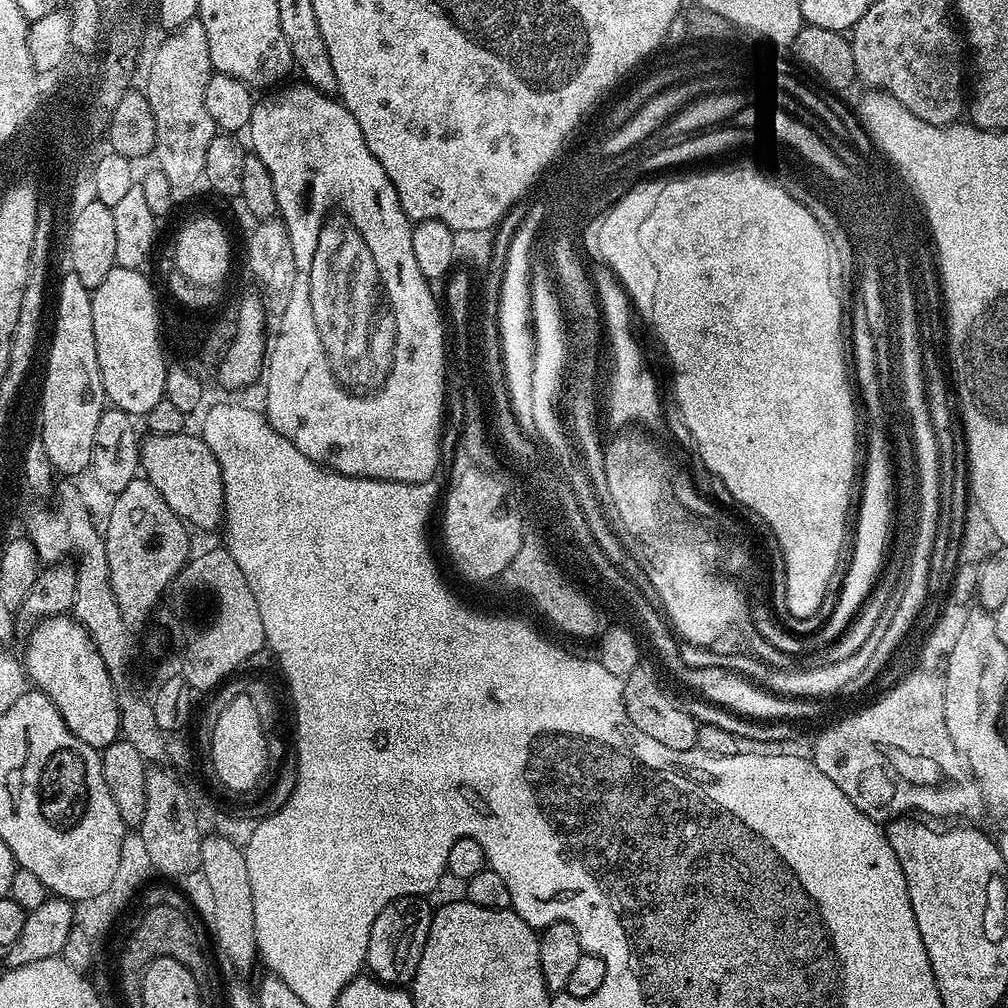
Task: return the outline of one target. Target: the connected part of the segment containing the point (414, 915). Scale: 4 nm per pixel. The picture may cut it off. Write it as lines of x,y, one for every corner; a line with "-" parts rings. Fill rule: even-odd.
404,896
388,904
375,918
370,930
370,942
367,943
365,960
369,973
375,979
393,986
404,986
411,983
430,930
434,908
429,902
427,897

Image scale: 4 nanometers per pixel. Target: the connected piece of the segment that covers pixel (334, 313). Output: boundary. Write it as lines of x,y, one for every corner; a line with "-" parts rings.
297,82
297,84
296,84
296,85
294,85
294,86
293,86
293,88
284,88
284,89
283,89
283,88
284,88
284,87
281,87
281,88
280,88
280,89
279,89
279,90
276,90
276,91
280,91
280,90
281,90
281,92
276,92
276,91
273,91
273,92
272,92
272,93
271,93
271,94
268,94
268,95
272,95
272,94
273,94
273,96
268,96
268,97
266,97
266,98
265,98
265,100
260,100
260,99
257,99
257,100
256,100
256,101
255,101
255,103
253,103
253,106
252,106
252,117
251,117
251,118
250,118
250,122
249,122
249,123
248,123
248,127
247,127
247,129
246,129
246,132
247,132
247,135
249,135
249,134
250,134
250,135
252,135
252,146
251,146
251,144
250,144
250,148
251,148
251,151
252,151
252,152
253,152
253,153
255,153
255,154
256,154
256,156
257,156
257,157
258,157
258,158
260,158
260,159
261,159
261,160
262,160
262,163
263,163
263,164
264,164
264,165
265,165
265,166
266,166
266,169
267,169
267,170
268,170
268,171
269,171
269,172
270,172
270,177
271,177
271,181
272,181
272,182
273,182
273,192
274,192
274,198
276,198
276,199
277,199
277,206
278,206
278,208
279,208
279,211
278,211
278,216
279,216
279,219
281,219
281,220
283,220
283,221
284,221
284,225
285,225
285,226
286,226
286,230
287,230
287,231
288,231
288,233
289,233
289,234
290,234
290,246
292,246
292,247
293,247
293,248
294,248
294,266
295,266
295,267
296,267
296,277
295,277
295,278
294,278
294,294
290,294
290,302
289,302
289,304
287,304
287,305
286,305
286,314
282,314
282,315
281,315
281,316
279,316
279,318
278,318
278,324
280,324
280,333
278,333
278,334
277,334
277,336
276,336
276,345
274,345
274,343
273,343
273,344
272,344
272,345
271,345
271,348
270,348
270,355
269,355
269,356
268,356
268,357
267,357
267,360
266,360
266,378
267,378
267,376
268,376
268,389
266,389
266,390
265,390
265,392
264,392
264,405
262,405
262,411
263,411
263,413
264,413
264,415
265,415
265,416
267,416
267,417
268,417
268,424
269,424
269,425
270,425
270,427
271,427
271,428
273,428
273,429
274,429
274,430
278,430
278,434
282,434
282,438
286,438
286,439
287,439
287,440
289,440
289,441
290,441
290,442
294,442
294,446
298,446
298,450
302,450
302,454
306,454
306,458
310,458
310,459
311,459
311,460
313,460
313,461
314,461
314,463
315,463
315,464
321,464
321,466
323,466
323,468
328,468
328,469
330,469
330,470
331,470
331,471
332,471
332,472
337,472
337,473
338,473
338,474
342,474
342,475
343,475
343,476
357,476
357,477
358,477
358,478
370,478
370,479
371,479
371,480
389,480
389,481
390,481
390,482
402,482
402,483
403,483
403,484
417,484
417,483
418,483
418,482
426,482
426,481
427,481
427,480
431,480
431,479
433,479
433,477
435,477
435,476
436,476
436,475
437,475
437,474
436,474
436,473
435,473
435,472
436,472
436,467
438,467
438,468
440,468
440,467
441,467
441,464
442,464
442,463
441,463
441,452
440,452
440,442
441,442
441,433
442,433
442,432
443,432
443,430
444,430
444,427
445,427
445,425
446,425
446,403
445,403
445,383
446,383
446,366
445,366
445,370
444,370
444,328
445,328
445,329
446,329
446,320
445,320
445,317
444,317
444,316
443,316
443,315
442,315
442,308
441,308
441,305
440,305
440,304
439,304
439,303
438,303
438,296
437,296
437,293
436,293
436,296
435,296
435,294
434,294
434,293
432,293
432,288
433,288
433,285
432,285
432,284
431,284
431,283
430,283
430,282
429,282
429,281
428,281
428,279
427,279
427,278
426,278
426,277
424,277
424,275
423,275
423,274
422,274
422,270
418,270
418,261
417,261
417,260
415,260
415,258
414,258
414,242
413,242
413,241
412,241
412,230
413,230
413,227
414,227
414,224
413,224
413,221
411,221
411,220
409,220
409,218
408,218
408,216
407,216
407,215
406,215
406,214
405,214
405,212
404,212
404,211
403,211
403,210
402,210
402,206
401,206
401,205
400,205
400,203
399,203
399,202
398,202
398,194
397,194
397,193
396,193
396,191
395,191
395,190
394,190
394,186
393,186
393,185
392,185
392,183
391,183
391,182
389,182
389,181
388,181
388,179
387,179
387,178
386,178
386,170
382,170
382,169
381,169
381,168
380,168
380,163
379,163
379,162
378,162
378,158
374,158
374,154
370,154
370,146
366,146
366,138
362,138
362,130
358,130
358,122
354,122
354,114
350,114
350,110
349,110
349,109
348,109
348,108
347,108
347,107
346,107
346,106
345,106
345,104
343,104
343,102
341,102
341,101
340,101
340,100
339,100
339,99
336,99
336,98
333,98
333,97
332,97
332,96
331,96
331,95
329,95
329,93
327,93
327,92
319,92
319,91
318,91
318,90
317,90
317,88
311,88
311,86
310,86
310,85
309,85
309,84
306,84
306,83
303,83
303,82

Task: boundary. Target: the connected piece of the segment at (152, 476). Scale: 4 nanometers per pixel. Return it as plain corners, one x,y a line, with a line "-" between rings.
185,430
174,434
143,437
140,446
140,472
166,498
166,506
178,514
185,525
196,528
221,527
224,519
224,483
218,458
199,435

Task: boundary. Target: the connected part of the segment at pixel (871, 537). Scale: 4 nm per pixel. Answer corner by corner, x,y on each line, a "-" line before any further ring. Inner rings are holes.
884,503
884,508
880,508
880,512
870,512
870,534
862,538
862,522
856,524
855,528
859,535
859,548
852,555
852,565
844,579
844,585
840,591
840,601
834,610
834,614
830,614
830,618
816,632
809,631
804,636
791,636
790,633
784,632
784,628
775,620
773,613
766,610
763,612
758,606
751,609
751,627
756,627
756,632
769,644
772,648
777,648
780,652
785,652
788,656
804,656
807,652
816,652
827,649
830,642
834,642
834,638
838,638
846,630
846,626
856,617
860,607
864,604
865,598
872,593
872,587
876,585
876,577
880,575
881,568
884,567
886,559
886,549
889,547
888,539
890,533
885,529
885,523
888,522
888,504

